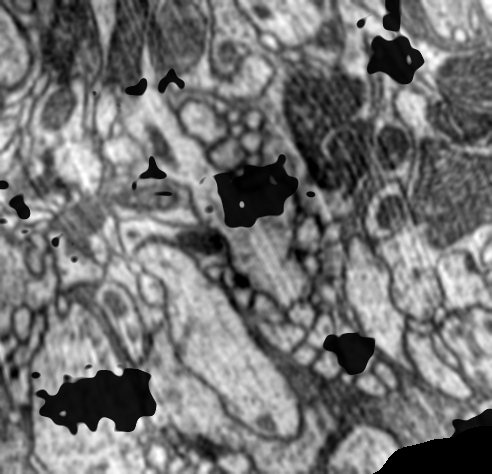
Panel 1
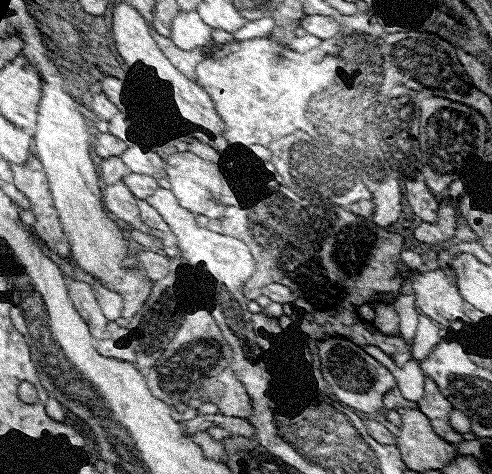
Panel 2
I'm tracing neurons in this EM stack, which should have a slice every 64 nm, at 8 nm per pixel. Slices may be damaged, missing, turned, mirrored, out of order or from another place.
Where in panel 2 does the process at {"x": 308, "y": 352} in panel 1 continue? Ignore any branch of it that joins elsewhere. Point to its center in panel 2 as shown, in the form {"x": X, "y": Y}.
{"x": 112, "y": 168}

